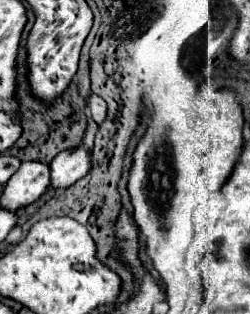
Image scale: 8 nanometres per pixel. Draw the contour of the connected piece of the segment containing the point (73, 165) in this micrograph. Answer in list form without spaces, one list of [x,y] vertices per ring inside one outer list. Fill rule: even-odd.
[[[84,146],[70,148],[60,152],[52,162],[52,188],[68,188],[76,184],[80,178],[84,178],[90,172],[90,166],[94,164],[92,152],[88,152]]]

